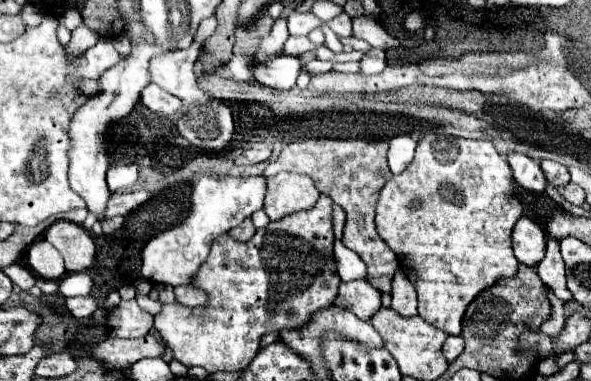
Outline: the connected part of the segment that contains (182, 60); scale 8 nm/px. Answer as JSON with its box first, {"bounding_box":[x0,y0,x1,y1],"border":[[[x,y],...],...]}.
{"bounding_box":[151,42,235,152],"border":[[[193,42],[191,48],[187,50],[175,50],[175,52],[167,52],[159,58],[155,58],[151,62],[151,78],[155,84],[159,84],[161,88],[169,90],[173,96],[177,96],[183,102],[183,108],[177,114],[177,130],[179,134],[197,148],[203,148],[207,152],[221,152],[223,148],[227,148],[227,144],[233,138],[235,132],[235,122],[233,122],[233,114],[227,102],[219,102],[219,106],[207,106],[211,96],[205,94],[199,86],[197,86],[197,76],[195,76],[195,62],[197,56],[201,52],[203,44]]]}

